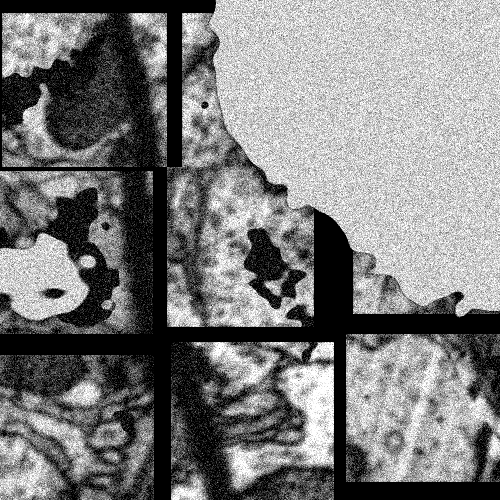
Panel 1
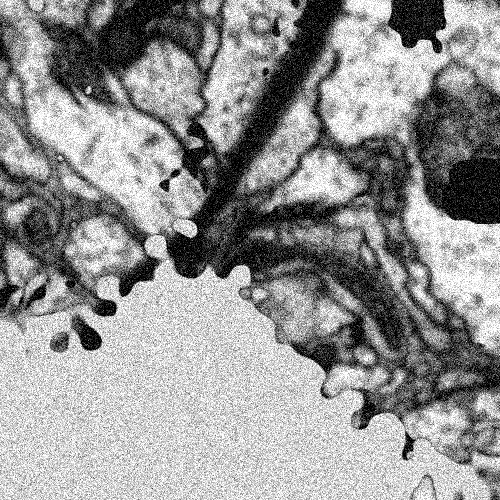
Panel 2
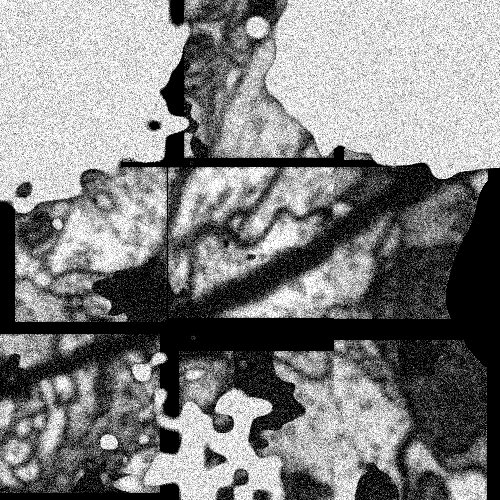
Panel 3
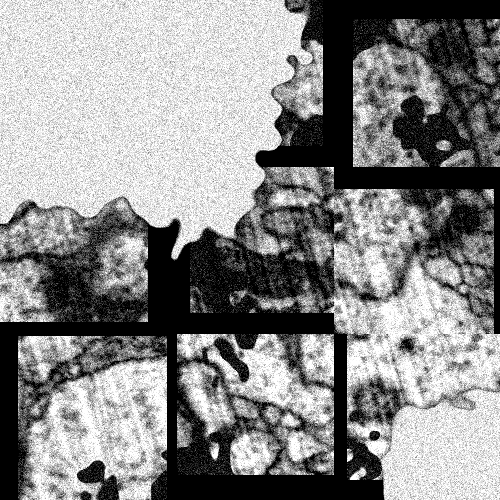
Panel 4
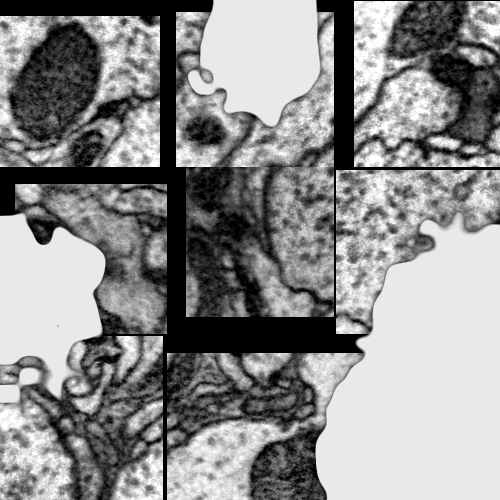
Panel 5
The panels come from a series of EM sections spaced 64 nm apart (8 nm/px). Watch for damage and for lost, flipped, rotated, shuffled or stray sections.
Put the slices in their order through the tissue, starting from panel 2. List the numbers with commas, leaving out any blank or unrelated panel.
2, 5, 3, 1, 4

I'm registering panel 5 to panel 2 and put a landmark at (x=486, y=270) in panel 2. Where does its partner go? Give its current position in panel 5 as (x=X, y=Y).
(x=193, y=497)

